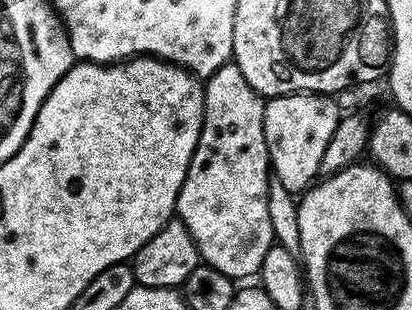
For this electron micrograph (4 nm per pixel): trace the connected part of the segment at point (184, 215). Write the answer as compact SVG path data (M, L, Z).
M231 60L226 62L212 76L205 79L204 112L200 136L196 140L196 148L192 152L192 160L188 164L188 172L184 176L184 184L178 193L174 205L176 216L192 232L192 240L198 249L199 259L205 265L216 268L216 272L224 272L224 276L235 280L250 280L259 273L264 264L264 255L268 248L275 245L272 232L272 220L268 220L268 188L272 171L270 153L264 136L264 108L266 102L262 95L244 80L244 72Z

